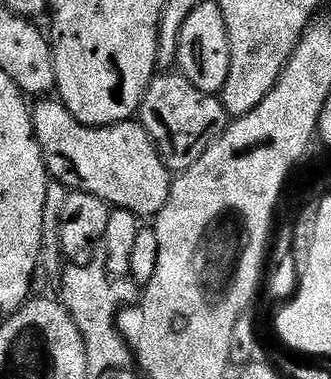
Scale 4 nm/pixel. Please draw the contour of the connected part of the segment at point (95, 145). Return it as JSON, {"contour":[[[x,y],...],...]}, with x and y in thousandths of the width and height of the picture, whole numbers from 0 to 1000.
{"contour":[[[178,266],[133,269],[121,282],[94,293],[97,340],[109,375],[133,406],[133,433],[160,462],[181,464],[181,456],[208,438],[224,467],[242,478],[239,499],[260,512],[296,517],[329,546],[353,554],[390,554],[405,559],[426,578],[456,578],[480,565],[502,538],[508,509],[520,501],[526,478],[498,420],[489,414],[462,356],[438,343],[420,319],[390,317],[356,322],[344,332],[293,332],[269,338],[242,330],[205,288]]]}

